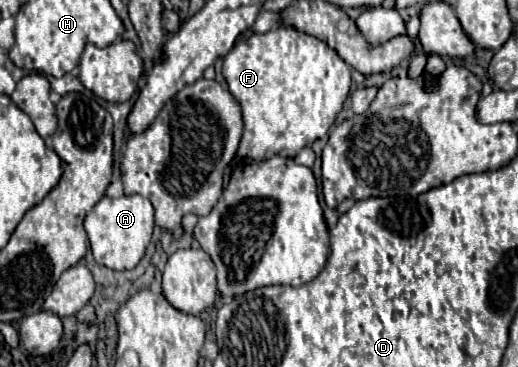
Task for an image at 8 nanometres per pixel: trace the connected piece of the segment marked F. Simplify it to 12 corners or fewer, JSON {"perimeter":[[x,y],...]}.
{"perimeter":[[286,26],[242,38],[222,74],[238,156],[294,158],[326,136],[350,66]]}

